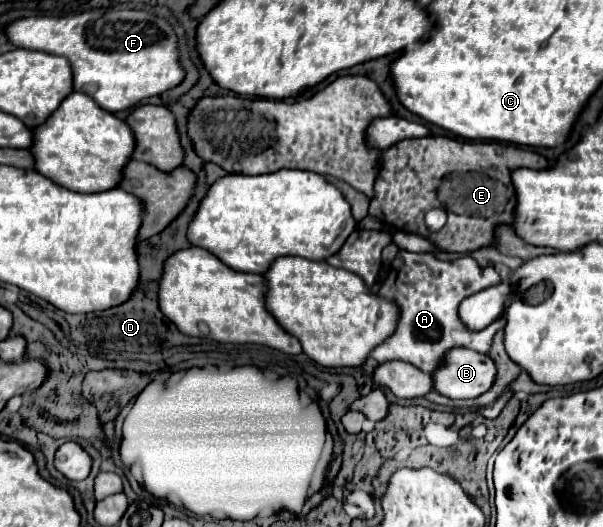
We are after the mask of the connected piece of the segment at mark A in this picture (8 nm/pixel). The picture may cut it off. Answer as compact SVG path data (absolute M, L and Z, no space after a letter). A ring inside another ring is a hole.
M400 250L392 260L392 270L394 280L386 282L378 290L378 296L392 300L398 306L400 316L392 336L388 336L384 344L378 344L370 352L376 362L404 360L414 364L422 372L432 372L440 364L442 356L454 346L466 346L484 354L488 352L492 336L504 326L504 320L490 324L490 328L482 332L466 332L464 324L458 320L458 304L464 298L502 282L492 266L482 268L470 256L460 256L456 260L446 262L436 258L432 252ZM454 332L464 332L464 340L454 340Z

